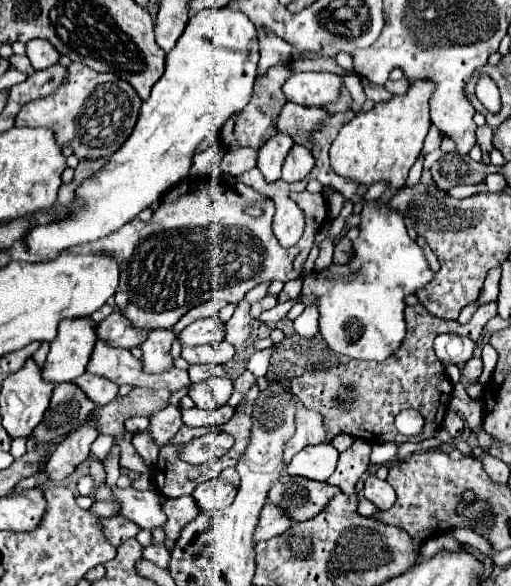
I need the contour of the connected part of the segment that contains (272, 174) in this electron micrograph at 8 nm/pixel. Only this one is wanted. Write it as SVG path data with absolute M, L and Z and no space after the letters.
M278 132L258 150L258 168L264 174L266 182L274 182L280 178L280 170L288 150L294 146L290 134Z

